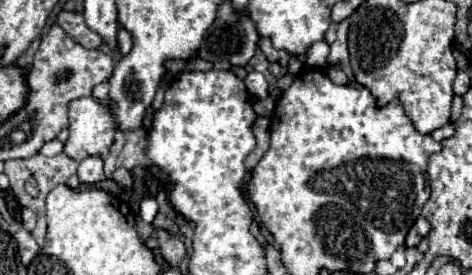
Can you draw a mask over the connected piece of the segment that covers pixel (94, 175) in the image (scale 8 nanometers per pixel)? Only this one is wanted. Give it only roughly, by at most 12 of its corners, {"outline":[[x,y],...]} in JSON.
{"outline":[[87,156],[77,168],[85,184],[105,180],[101,156]]}

